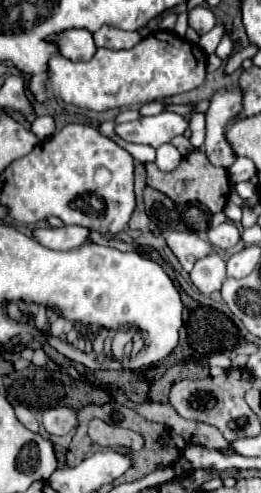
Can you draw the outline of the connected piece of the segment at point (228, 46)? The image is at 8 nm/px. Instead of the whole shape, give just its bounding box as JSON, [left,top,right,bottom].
[216,29,236,59]

